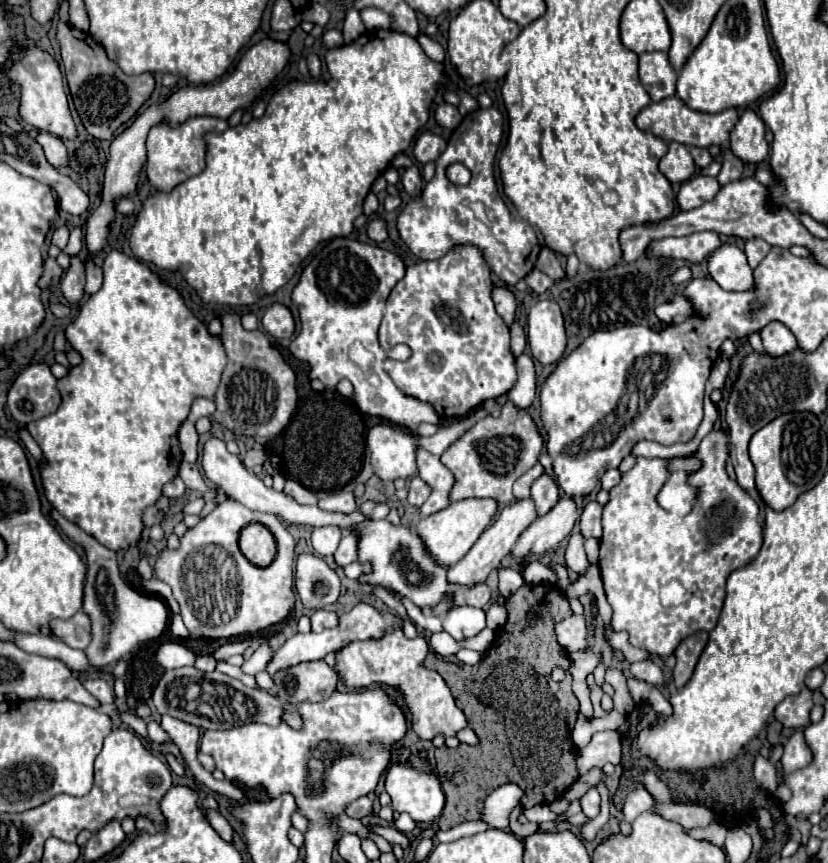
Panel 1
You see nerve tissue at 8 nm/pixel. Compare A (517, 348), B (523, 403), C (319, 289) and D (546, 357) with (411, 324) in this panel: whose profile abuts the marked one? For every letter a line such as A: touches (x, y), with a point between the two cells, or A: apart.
A: touches (509, 343)
B: touches (516, 375)
C: touches (398, 359)
D: apart

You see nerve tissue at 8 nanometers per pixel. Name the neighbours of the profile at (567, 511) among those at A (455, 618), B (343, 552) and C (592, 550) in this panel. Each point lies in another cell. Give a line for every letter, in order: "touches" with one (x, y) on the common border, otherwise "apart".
A: apart
B: apart
C: apart

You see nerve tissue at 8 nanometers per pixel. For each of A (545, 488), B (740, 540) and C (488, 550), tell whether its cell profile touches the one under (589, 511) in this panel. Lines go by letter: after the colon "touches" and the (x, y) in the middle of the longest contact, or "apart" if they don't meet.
A: apart
B: touches (601, 523)
C: apart

